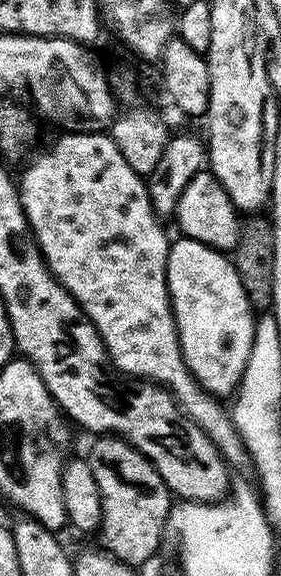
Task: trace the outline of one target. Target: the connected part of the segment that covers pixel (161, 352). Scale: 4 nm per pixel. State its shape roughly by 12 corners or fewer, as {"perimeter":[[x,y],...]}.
{"perimeter":[[107,132],[18,177],[48,270],[121,373],[164,386],[237,474],[194,379],[147,180]]}

